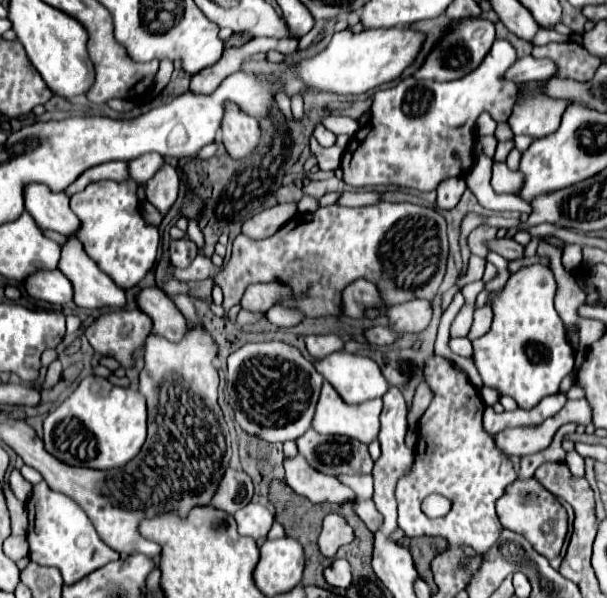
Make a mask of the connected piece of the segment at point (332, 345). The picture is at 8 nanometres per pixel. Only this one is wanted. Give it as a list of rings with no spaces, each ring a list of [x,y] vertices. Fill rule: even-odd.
[[[307,335],[305,345],[313,357],[325,357],[329,353],[341,351],[345,343],[339,335]]]

